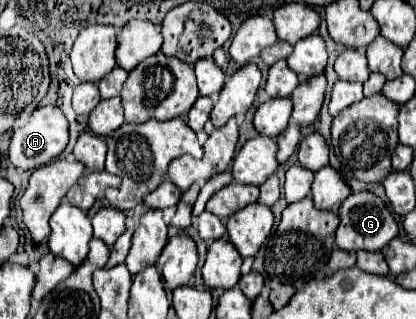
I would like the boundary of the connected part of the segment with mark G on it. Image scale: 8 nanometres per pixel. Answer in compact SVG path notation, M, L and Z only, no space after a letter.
M372 191L350 193L350 197L342 201L342 207L338 209L338 217L340 217L340 227L336 231L336 245L344 251L360 251L360 249L380 251L394 237L398 237L398 231L400 231L386 203Z

